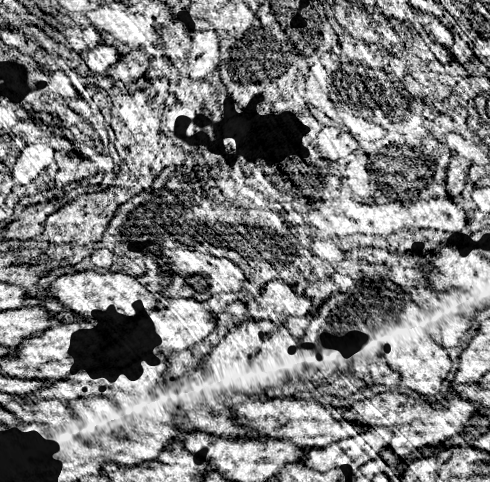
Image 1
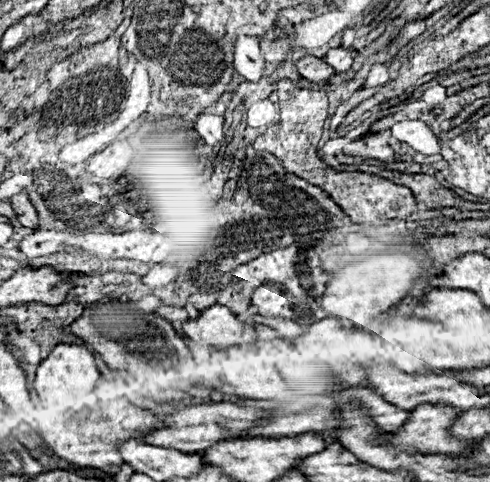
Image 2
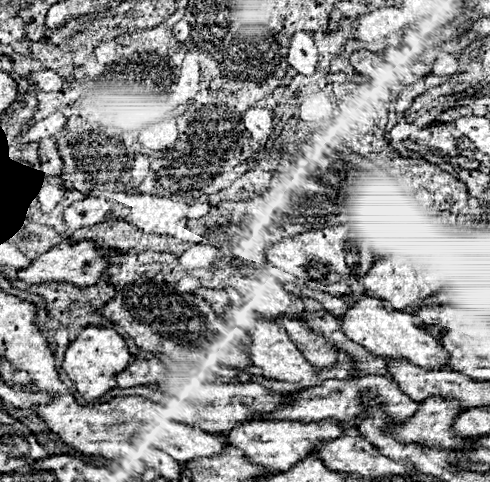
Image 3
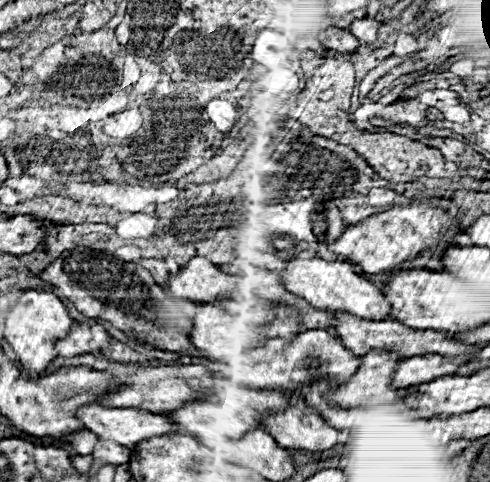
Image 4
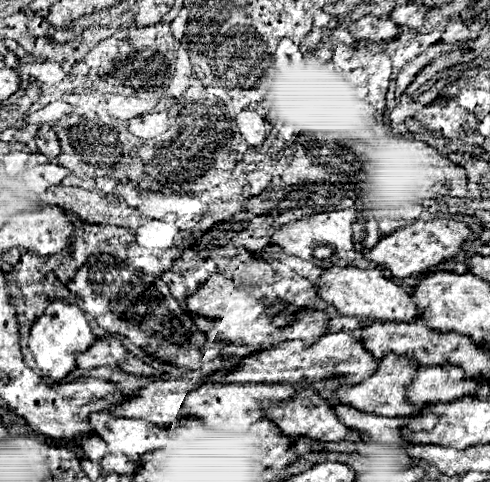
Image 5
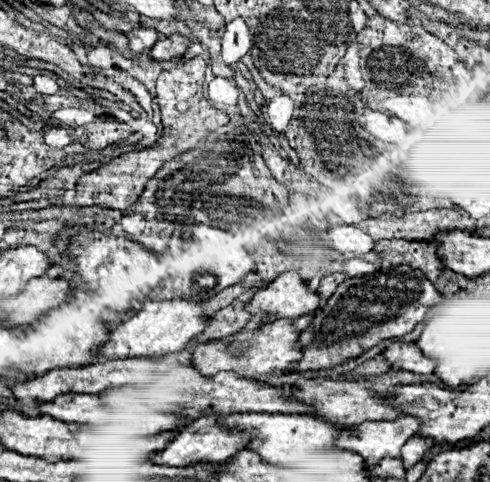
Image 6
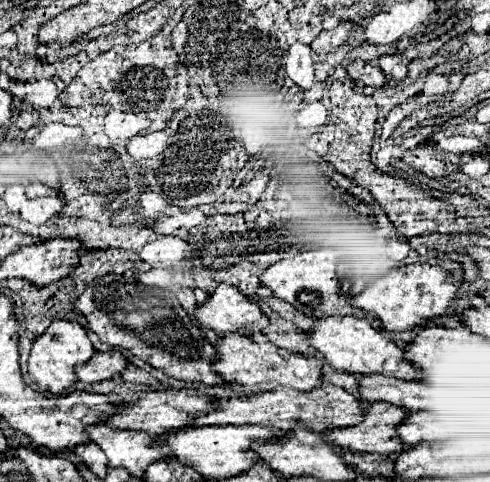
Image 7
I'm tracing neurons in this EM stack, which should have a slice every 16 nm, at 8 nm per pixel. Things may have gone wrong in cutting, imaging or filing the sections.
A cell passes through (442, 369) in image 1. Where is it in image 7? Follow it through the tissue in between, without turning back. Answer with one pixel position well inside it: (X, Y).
(65, 344)

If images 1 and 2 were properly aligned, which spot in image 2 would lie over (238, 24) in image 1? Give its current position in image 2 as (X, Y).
(213, 28)

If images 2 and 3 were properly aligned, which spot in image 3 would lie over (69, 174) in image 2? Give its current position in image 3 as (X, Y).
(124, 140)

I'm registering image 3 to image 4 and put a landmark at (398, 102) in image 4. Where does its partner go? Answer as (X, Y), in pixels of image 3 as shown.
(434, 125)

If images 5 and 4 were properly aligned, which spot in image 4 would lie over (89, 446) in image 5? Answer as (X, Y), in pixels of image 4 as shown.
(77, 441)

